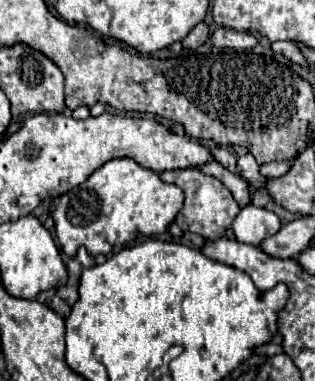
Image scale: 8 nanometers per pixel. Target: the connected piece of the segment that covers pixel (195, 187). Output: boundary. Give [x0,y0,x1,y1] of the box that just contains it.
[160,168,240,240]

